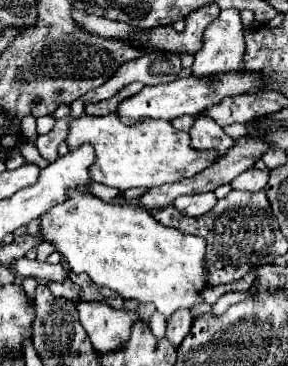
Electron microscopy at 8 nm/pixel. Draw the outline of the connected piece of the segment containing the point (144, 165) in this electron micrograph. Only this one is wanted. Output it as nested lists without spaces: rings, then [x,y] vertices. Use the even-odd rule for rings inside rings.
[[[115,112],[107,116],[83,114],[71,120],[65,142],[69,150],[91,144],[95,148],[95,162],[89,168],[91,180],[115,186],[121,192],[127,188],[153,188],[181,182],[205,170],[215,160],[213,152],[193,150],[189,146],[189,134],[175,130],[167,120],[141,120],[137,124],[125,124]]]

